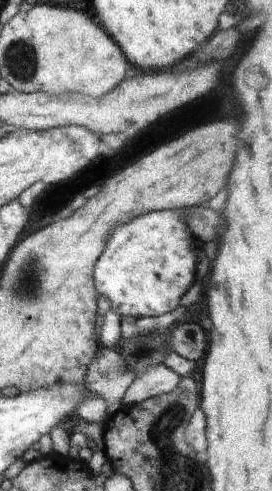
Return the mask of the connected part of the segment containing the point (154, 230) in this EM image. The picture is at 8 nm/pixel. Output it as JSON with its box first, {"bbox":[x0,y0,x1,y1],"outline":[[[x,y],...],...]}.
{"bbox":[95,209,203,318],"outline":[[[181,209],[149,212],[115,228],[95,267],[95,284],[98,285],[99,294],[109,300],[110,310],[119,316],[157,318],[175,310],[181,296],[193,286],[197,252],[203,252],[203,246],[191,232]]]}

